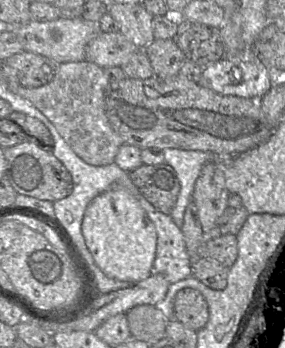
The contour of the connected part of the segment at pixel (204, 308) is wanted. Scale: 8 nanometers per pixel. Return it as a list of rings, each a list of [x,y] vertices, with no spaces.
[[[183,288],[174,298],[174,319],[194,331],[208,321],[208,305],[203,295],[194,288]]]

